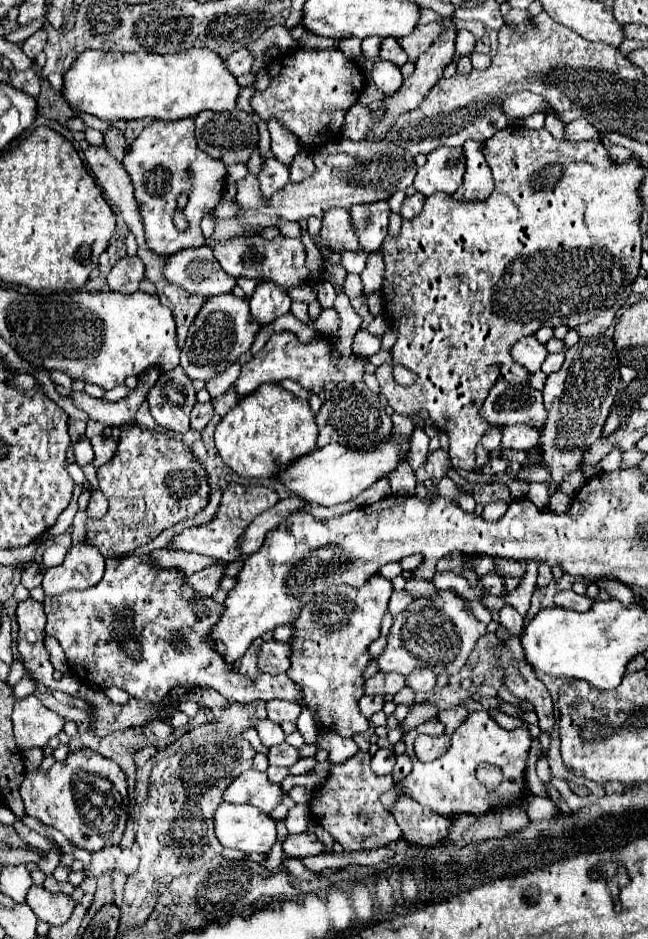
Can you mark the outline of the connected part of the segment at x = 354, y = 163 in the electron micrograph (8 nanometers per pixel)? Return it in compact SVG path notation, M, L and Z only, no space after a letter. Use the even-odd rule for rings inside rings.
M336 138L316 148L314 162L318 170L312 178L300 184L290 182L282 192L278 192L278 196L272 196L270 202L264 202L260 196L258 176L248 174L246 178L236 182L236 202L240 204L242 214L238 218L218 218L212 242L208 244L214 246L216 242L228 240L236 234L252 234L252 230L276 226L278 218L298 222L310 216L320 218L324 216L324 212L336 206L348 210L352 204L388 200L394 194L394 190L406 190L416 176L414 160L406 160L402 154L382 154L380 142L354 142L348 138Z

